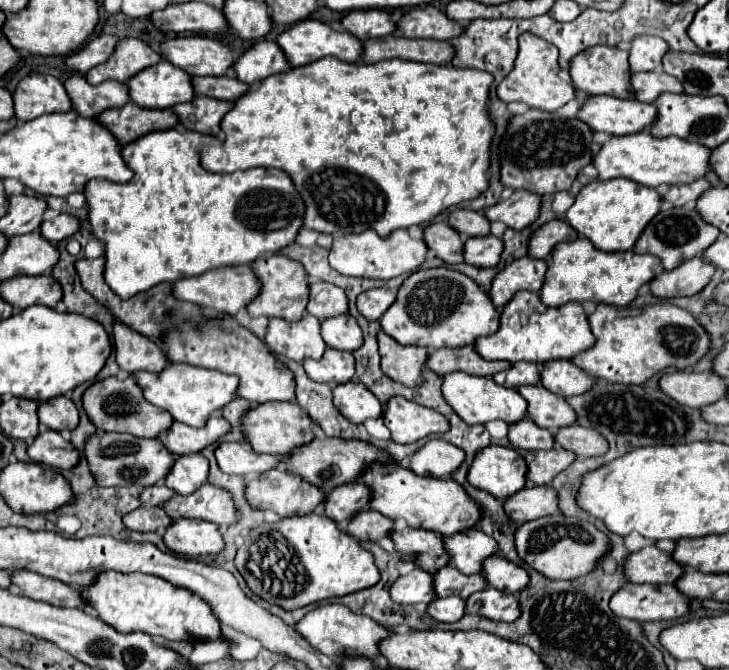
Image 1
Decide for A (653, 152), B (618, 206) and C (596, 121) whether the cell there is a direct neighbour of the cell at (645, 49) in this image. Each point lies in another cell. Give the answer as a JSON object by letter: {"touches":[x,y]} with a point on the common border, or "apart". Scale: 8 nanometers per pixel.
{"A":"apart","B":"apart","C":"apart"}

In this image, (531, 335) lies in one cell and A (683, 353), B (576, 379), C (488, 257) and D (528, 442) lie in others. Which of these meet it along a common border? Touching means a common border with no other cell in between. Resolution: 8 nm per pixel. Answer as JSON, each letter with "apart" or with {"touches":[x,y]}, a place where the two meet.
{"A":{"touches":[594,337]},"B":{"touches":[556,360]},"C":"apart","D":"apart"}

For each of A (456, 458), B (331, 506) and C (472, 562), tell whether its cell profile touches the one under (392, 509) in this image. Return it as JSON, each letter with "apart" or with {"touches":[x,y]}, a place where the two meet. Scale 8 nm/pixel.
{"A":{"touches":[427,475]},"B":{"touches":[370,491]},"C":{"touches":[460,532]}}

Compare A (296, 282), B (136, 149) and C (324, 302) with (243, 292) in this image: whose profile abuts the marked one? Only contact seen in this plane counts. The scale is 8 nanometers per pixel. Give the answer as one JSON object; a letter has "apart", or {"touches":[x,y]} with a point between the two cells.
{"A":{"touches":[260,284]},"B":{"touches":[212,269]},"C":"apart"}

